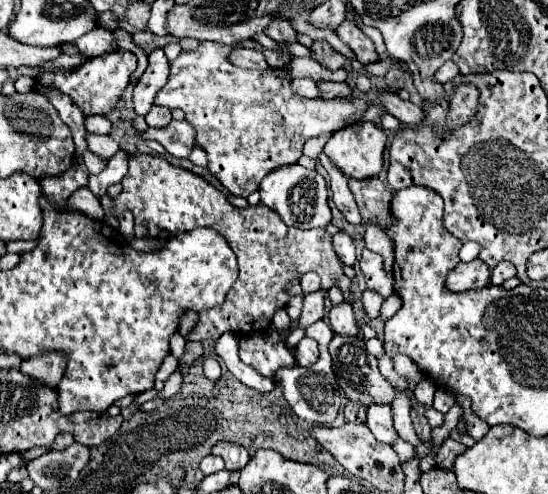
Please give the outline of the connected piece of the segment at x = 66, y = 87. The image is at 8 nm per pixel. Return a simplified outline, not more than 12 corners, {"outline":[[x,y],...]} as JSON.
{"outline":[[126,50],[42,74],[84,114],[108,114],[136,70]]}

